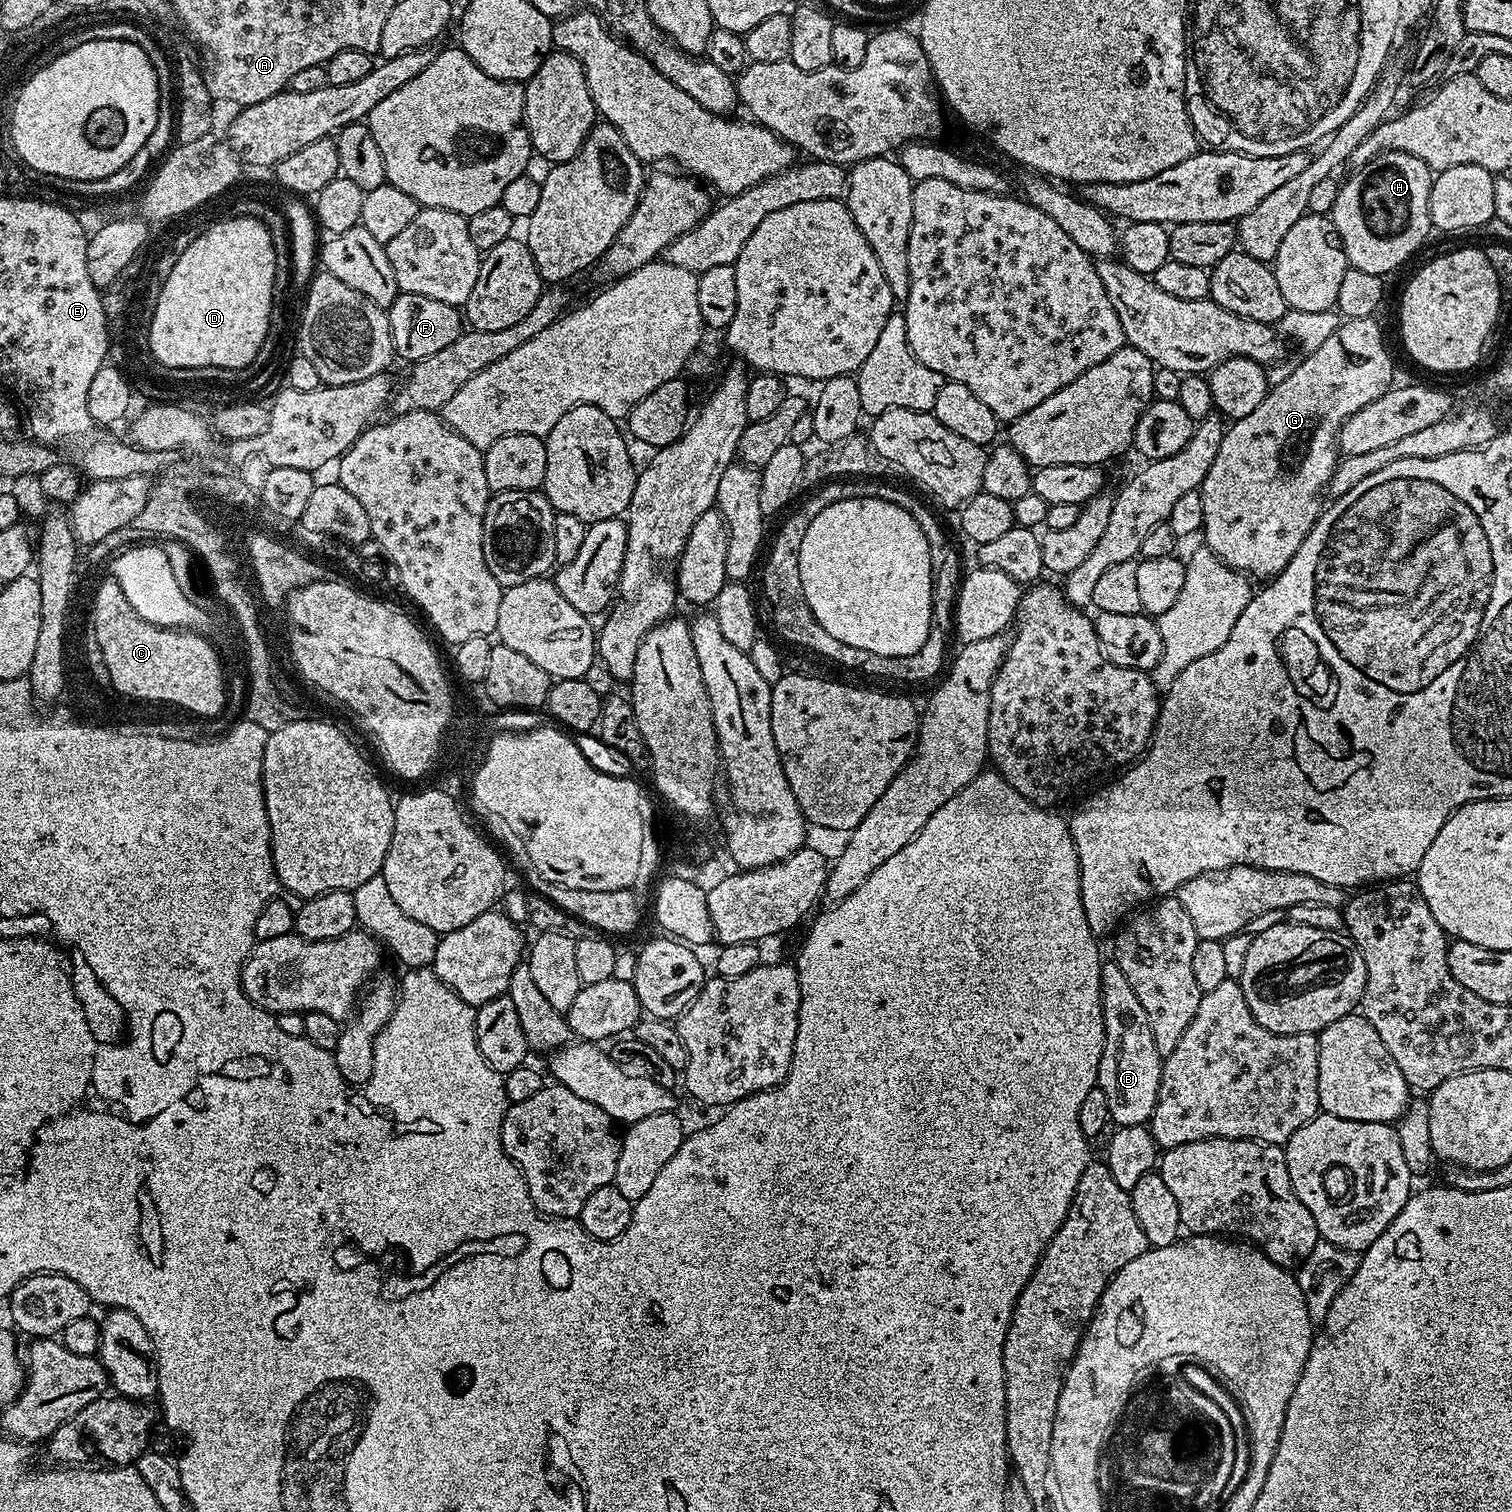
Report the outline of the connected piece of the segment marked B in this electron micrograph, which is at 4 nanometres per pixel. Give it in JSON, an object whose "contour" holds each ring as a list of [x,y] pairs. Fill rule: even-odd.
{"contour":[[[1104,962],[1100,966],[1100,993],[1102,994],[1102,1022],[1104,1023],[1104,1049],[1102,1050],[1102,1058],[1098,1066],[1098,1078],[1096,1079],[1096,1087],[1101,1088],[1106,1098],[1109,1100],[1109,1114],[1113,1125],[1125,1128],[1126,1126],[1138,1126],[1139,1124],[1147,1125],[1154,1114],[1154,1106],[1158,1098],[1158,1086],[1160,1085],[1160,1065],[1162,1058],[1158,1054],[1158,1046],[1154,1046],[1154,1034],[1150,1034],[1150,1021],[1146,1019],[1146,1010],[1142,1010],[1142,1002],[1138,1002],[1138,997],[1134,995],[1134,989],[1130,986],[1130,982],[1126,979],[1126,974],[1122,974],[1122,970],[1114,962]]]}

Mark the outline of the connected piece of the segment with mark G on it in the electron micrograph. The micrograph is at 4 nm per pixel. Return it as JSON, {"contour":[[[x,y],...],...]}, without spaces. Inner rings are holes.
{"contour":[[[1371,316],[1354,318],[1353,320],[1345,319],[1330,335],[1330,338],[1322,343],[1322,346],[1307,353],[1303,357],[1305,360],[1300,365],[1297,363],[1293,367],[1288,378],[1283,379],[1278,385],[1269,387],[1266,398],[1262,398],[1262,406],[1258,406],[1253,412],[1246,414],[1246,418],[1231,421],[1227,425],[1222,438],[1222,446],[1218,446],[1218,458],[1214,458],[1214,466],[1210,466],[1210,470],[1200,484],[1198,491],[1202,498],[1202,514],[1204,515],[1203,543],[1229,568],[1235,568],[1237,572],[1243,572],[1257,581],[1259,581],[1258,579],[1260,582],[1267,581],[1269,578],[1277,576],[1288,565],[1290,558],[1294,558],[1294,554],[1298,554],[1298,546],[1302,546],[1306,534],[1310,534],[1310,530],[1315,526],[1322,511],[1320,495],[1325,495],[1338,463],[1338,441],[1341,426],[1355,412],[1362,410],[1370,402],[1374,402],[1374,398],[1381,396],[1394,384],[1394,380],[1392,380],[1392,356],[1388,353],[1388,344],[1384,341],[1384,332],[1375,324],[1376,322]]]}

